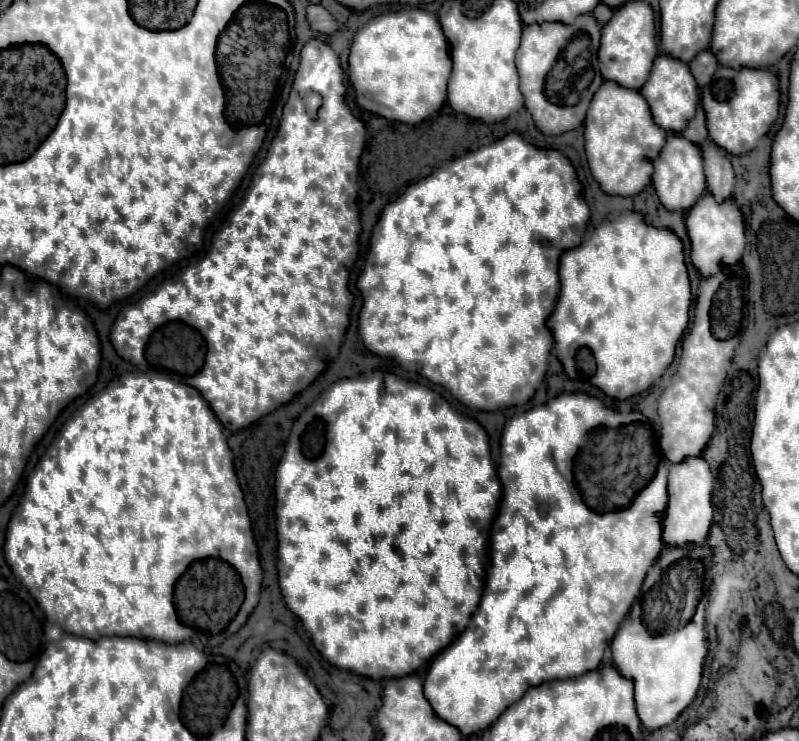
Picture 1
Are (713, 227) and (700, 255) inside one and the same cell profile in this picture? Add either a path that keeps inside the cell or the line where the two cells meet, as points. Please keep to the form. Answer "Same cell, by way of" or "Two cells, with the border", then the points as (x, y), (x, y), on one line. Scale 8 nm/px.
Same cell, by way of (710, 241)

